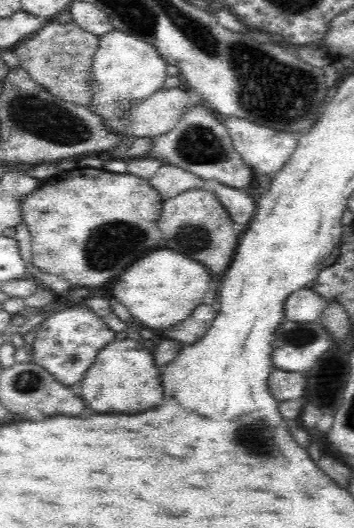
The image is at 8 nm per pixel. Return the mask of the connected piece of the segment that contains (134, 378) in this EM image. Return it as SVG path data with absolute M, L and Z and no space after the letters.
M133 335L104 346L82 378L82 399L98 413L140 413L156 407L162 395L160 370L154 363L154 354L141 347Z

